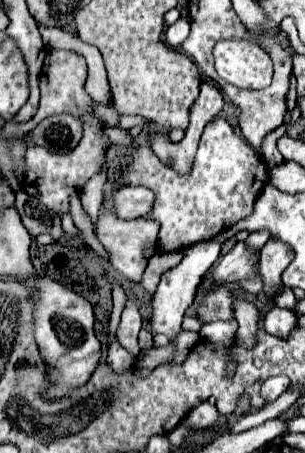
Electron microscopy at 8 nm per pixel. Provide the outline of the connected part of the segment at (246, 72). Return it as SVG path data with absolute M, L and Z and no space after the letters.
M255 38L221 40L213 48L213 58L217 74L239 88L261 90L271 84L271 56Z

